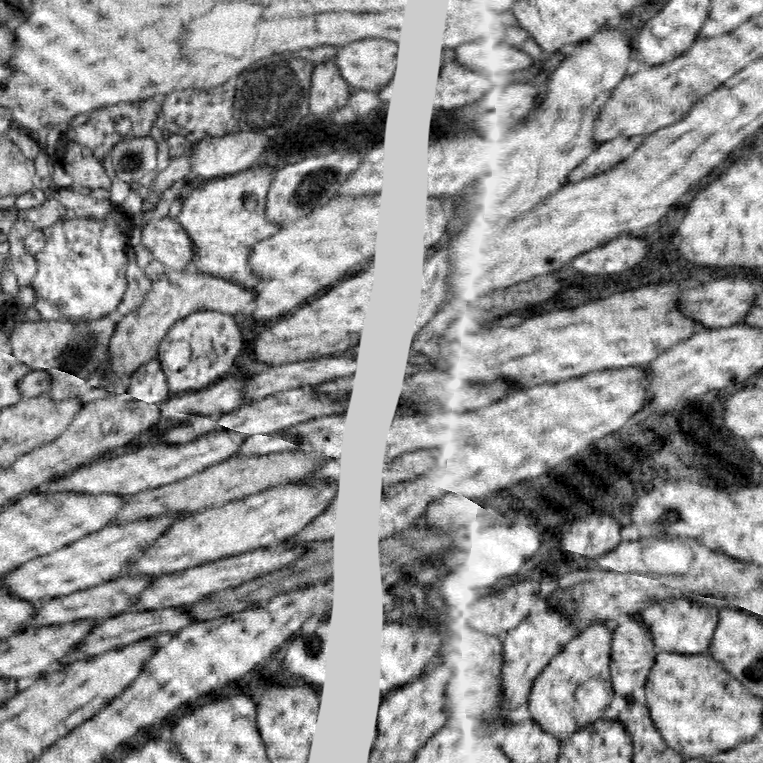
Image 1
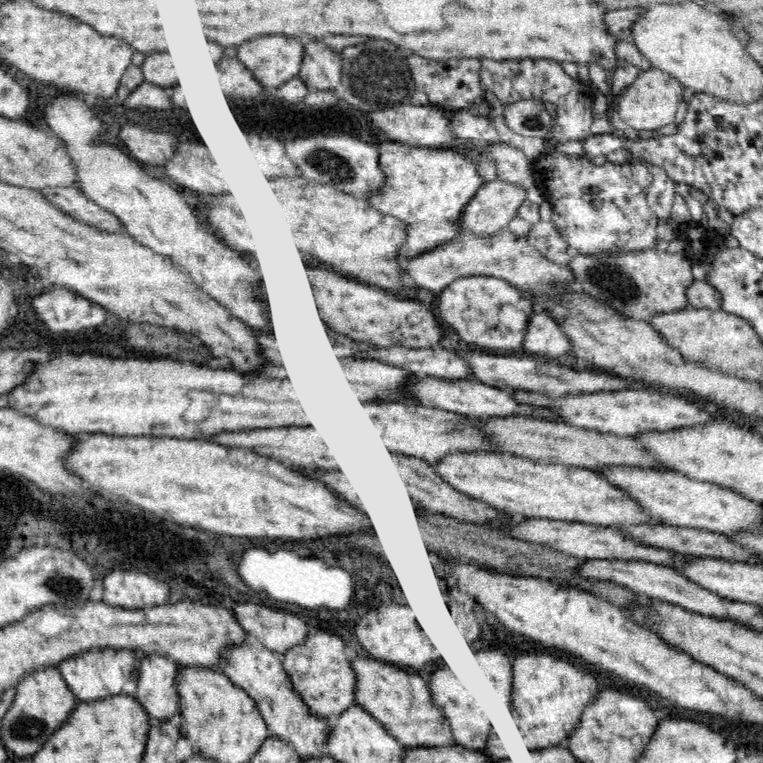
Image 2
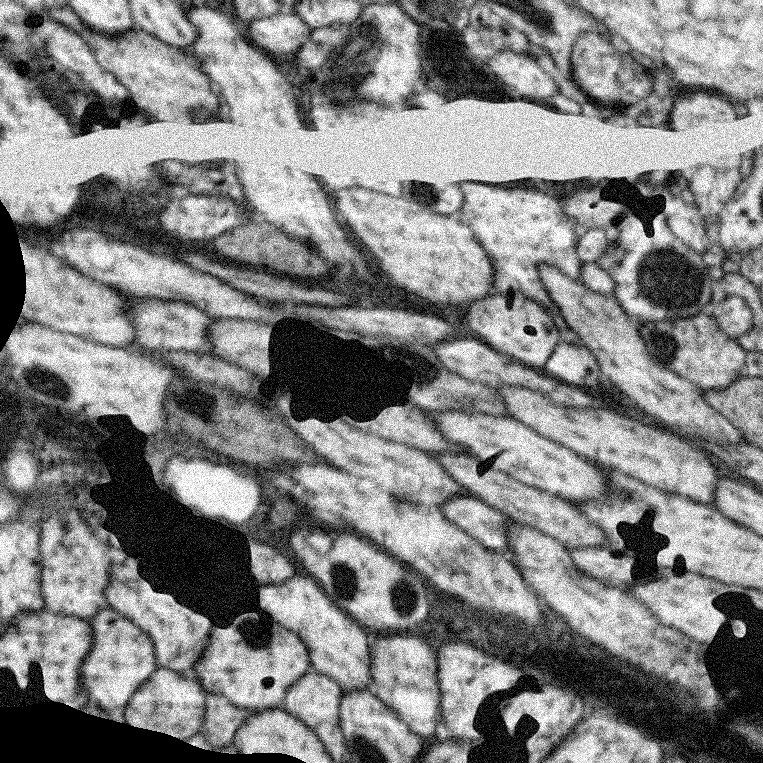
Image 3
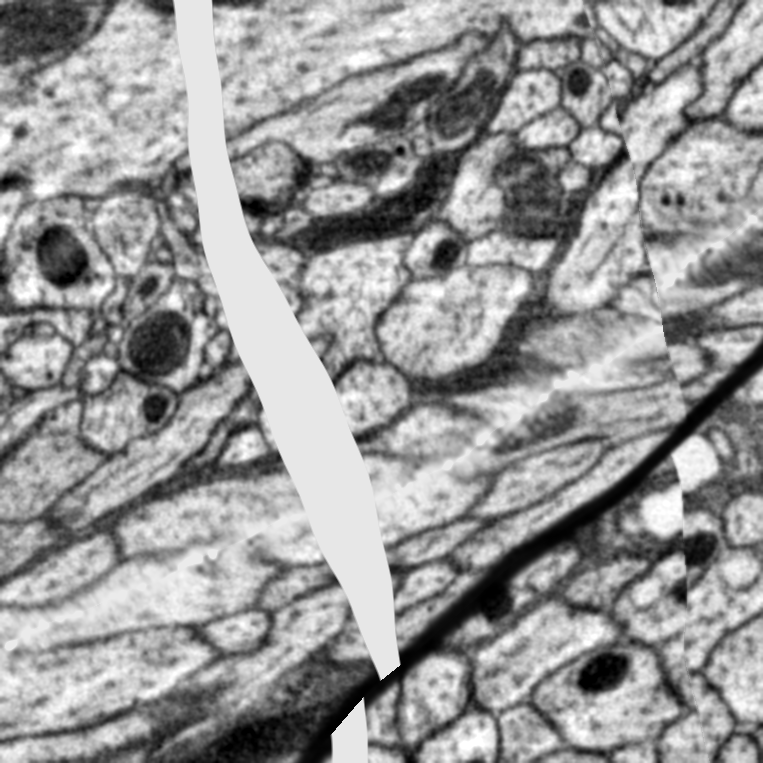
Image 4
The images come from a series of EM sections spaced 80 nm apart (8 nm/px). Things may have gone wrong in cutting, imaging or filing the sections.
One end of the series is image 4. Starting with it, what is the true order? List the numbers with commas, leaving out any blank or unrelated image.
4, 3, 1, 2

